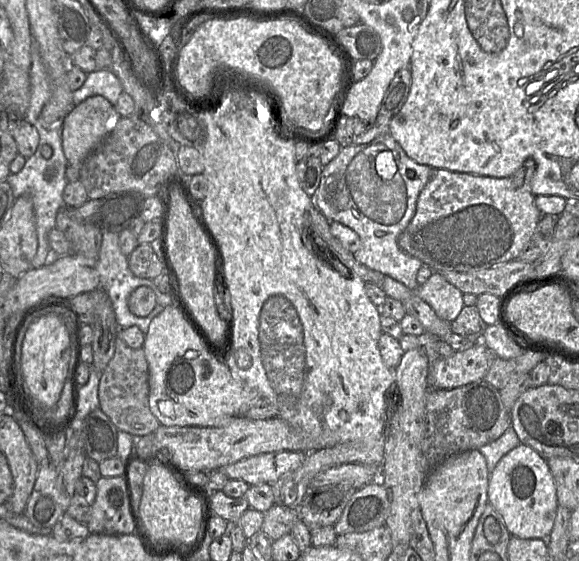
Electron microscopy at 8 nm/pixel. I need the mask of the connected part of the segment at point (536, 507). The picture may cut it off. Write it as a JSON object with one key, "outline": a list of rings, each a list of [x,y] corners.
{"outline":[[[520,443],[490,473],[488,503],[501,515],[512,537],[524,540],[548,539],[559,504],[547,460],[531,447]]]}

